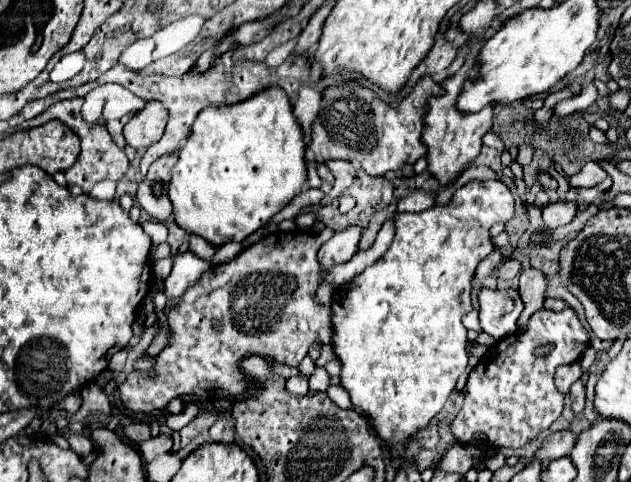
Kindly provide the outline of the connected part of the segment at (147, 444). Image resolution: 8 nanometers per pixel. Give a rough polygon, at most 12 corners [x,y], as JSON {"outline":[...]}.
{"outline":[[171,435],[139,443],[141,457],[149,463],[155,455],[171,451]]}

